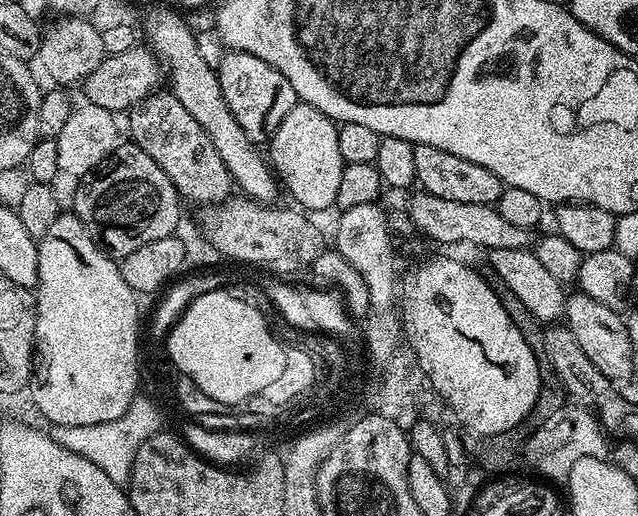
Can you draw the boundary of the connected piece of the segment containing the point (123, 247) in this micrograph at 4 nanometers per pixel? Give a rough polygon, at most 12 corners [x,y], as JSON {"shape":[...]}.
{"shape":[[139,144],[82,179],[72,209],[123,259],[178,231],[181,197]]}

